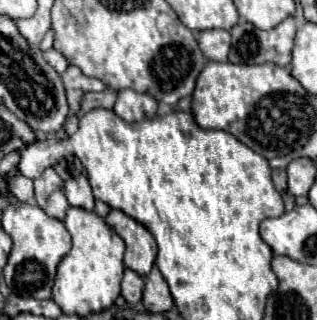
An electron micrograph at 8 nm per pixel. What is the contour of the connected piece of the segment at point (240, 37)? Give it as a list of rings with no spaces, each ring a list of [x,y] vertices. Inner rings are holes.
[[[290,16],[276,28],[264,32],[246,20],[240,20],[232,30],[230,62],[234,64],[262,64],[272,62],[278,66],[290,64],[290,52],[296,36],[296,20]]]

